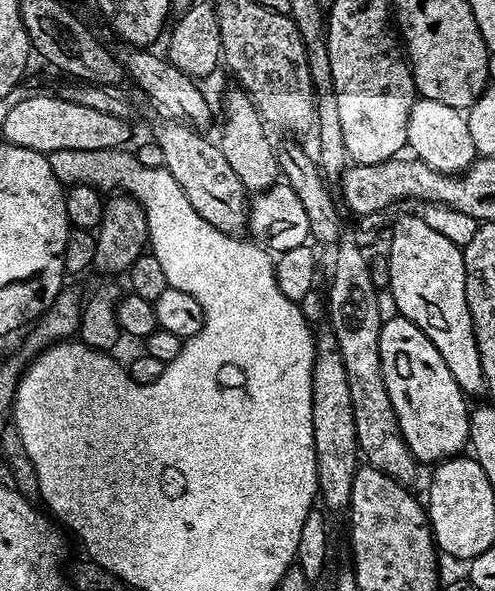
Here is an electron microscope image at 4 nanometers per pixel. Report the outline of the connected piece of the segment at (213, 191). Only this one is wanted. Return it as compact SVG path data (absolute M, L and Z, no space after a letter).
M159 117L151 127L151 135L159 146L162 166L173 173L173 181L181 185L181 193L189 197L189 205L226 235L242 236L248 230L247 213L249 210L249 192L241 185L237 173L229 165L225 153L221 153L214 138L206 139L202 130L188 127L170 117Z

